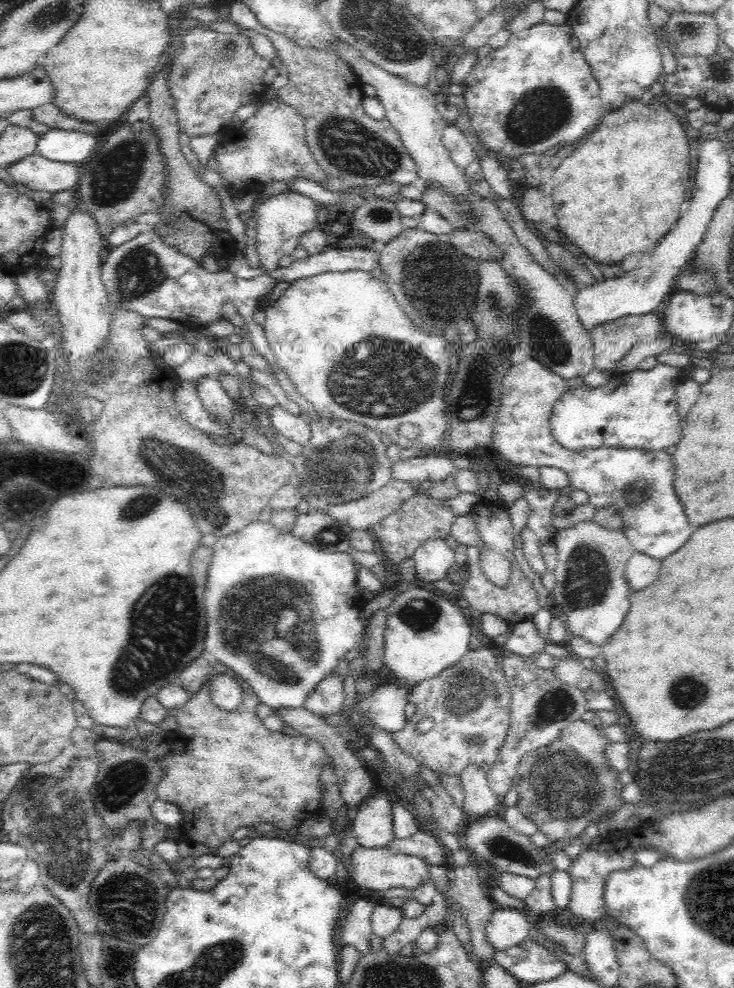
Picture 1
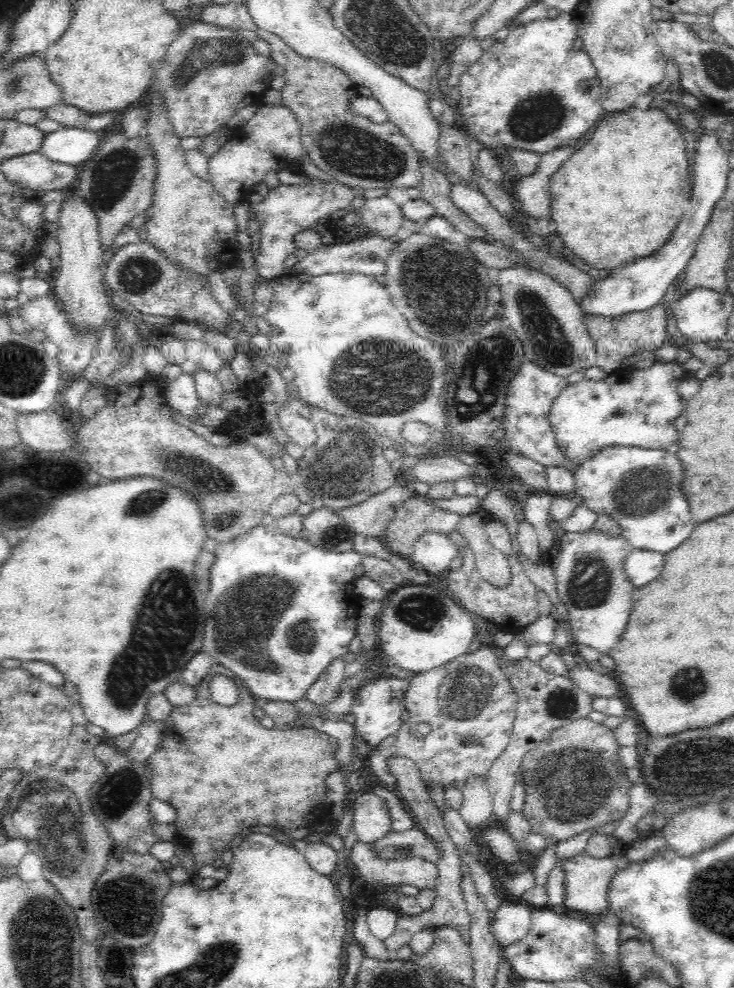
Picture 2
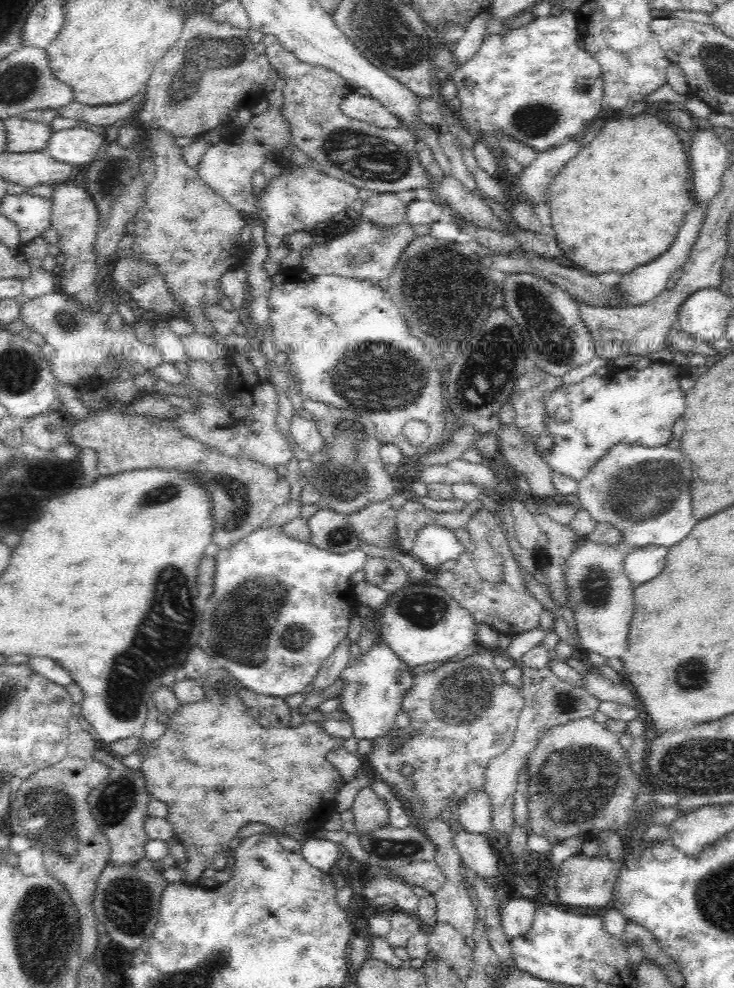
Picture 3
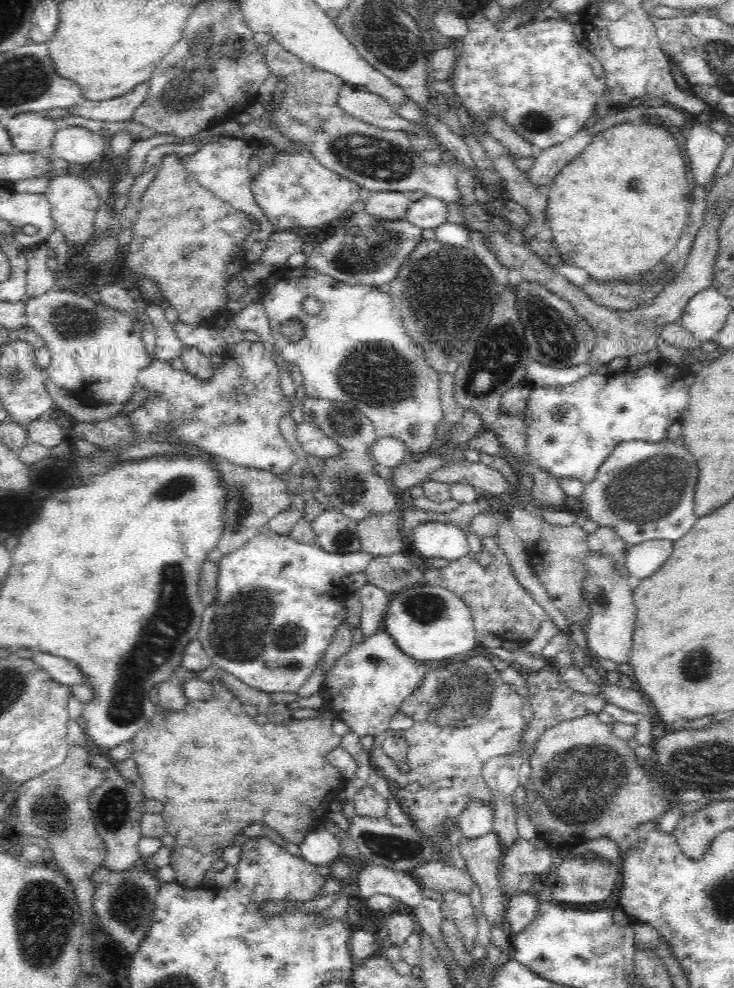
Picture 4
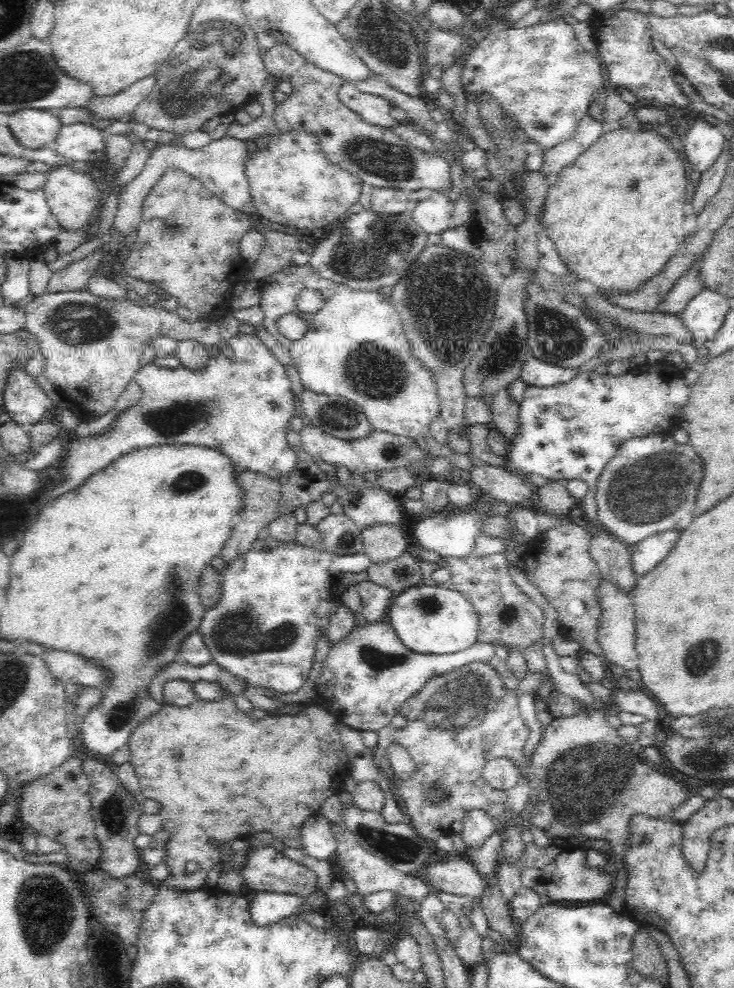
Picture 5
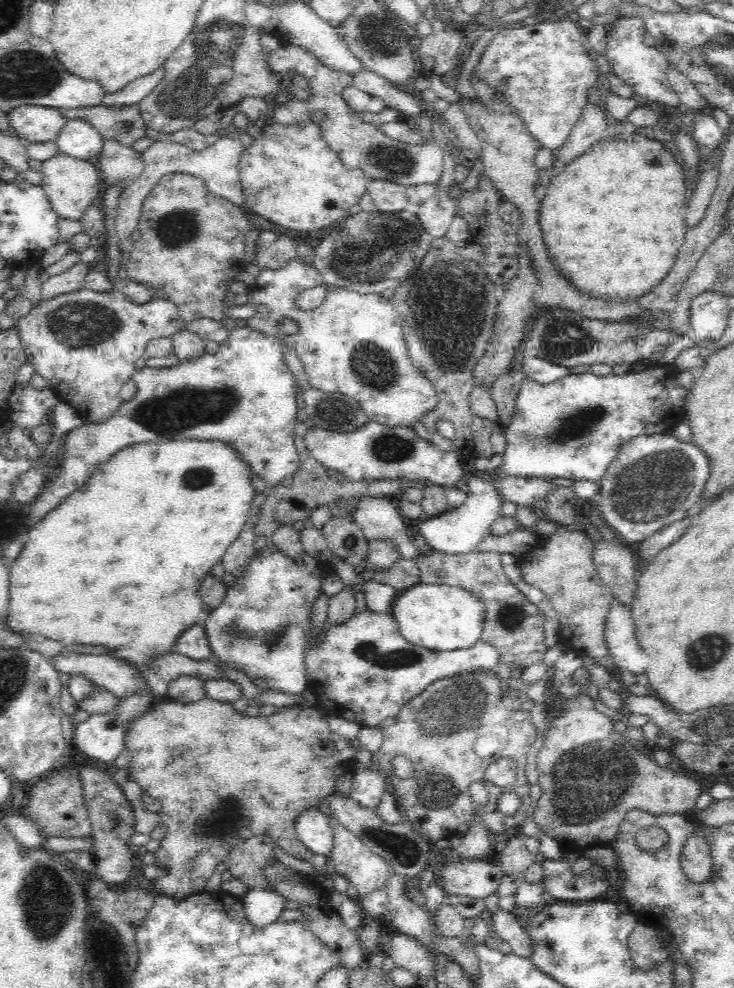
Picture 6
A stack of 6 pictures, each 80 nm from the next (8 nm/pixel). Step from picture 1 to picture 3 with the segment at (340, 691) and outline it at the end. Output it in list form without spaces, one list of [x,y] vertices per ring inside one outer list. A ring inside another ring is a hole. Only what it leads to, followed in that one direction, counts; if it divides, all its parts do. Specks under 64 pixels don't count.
[[[344,636],[342,640],[338,640],[338,646],[330,652],[330,656],[322,663],[320,670],[311,682],[311,690],[320,692],[326,690],[328,686],[333,685],[338,680],[340,672],[344,670],[344,666],[351,659],[350,655],[350,638]]]

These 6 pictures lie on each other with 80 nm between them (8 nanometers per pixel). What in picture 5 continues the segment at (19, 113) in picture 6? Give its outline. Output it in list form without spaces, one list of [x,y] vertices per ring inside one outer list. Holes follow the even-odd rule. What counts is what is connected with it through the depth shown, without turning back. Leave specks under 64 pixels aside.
[[[21,109],[10,114],[8,128],[26,149],[36,150],[53,145],[61,119],[50,110]]]

